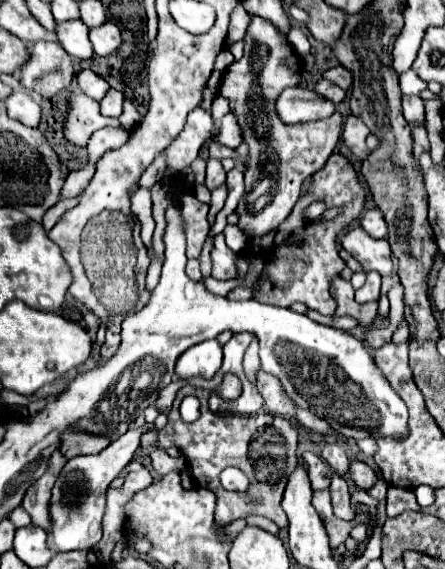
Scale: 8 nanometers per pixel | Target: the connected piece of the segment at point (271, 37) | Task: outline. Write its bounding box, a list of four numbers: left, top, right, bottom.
[218,16,343,238]

